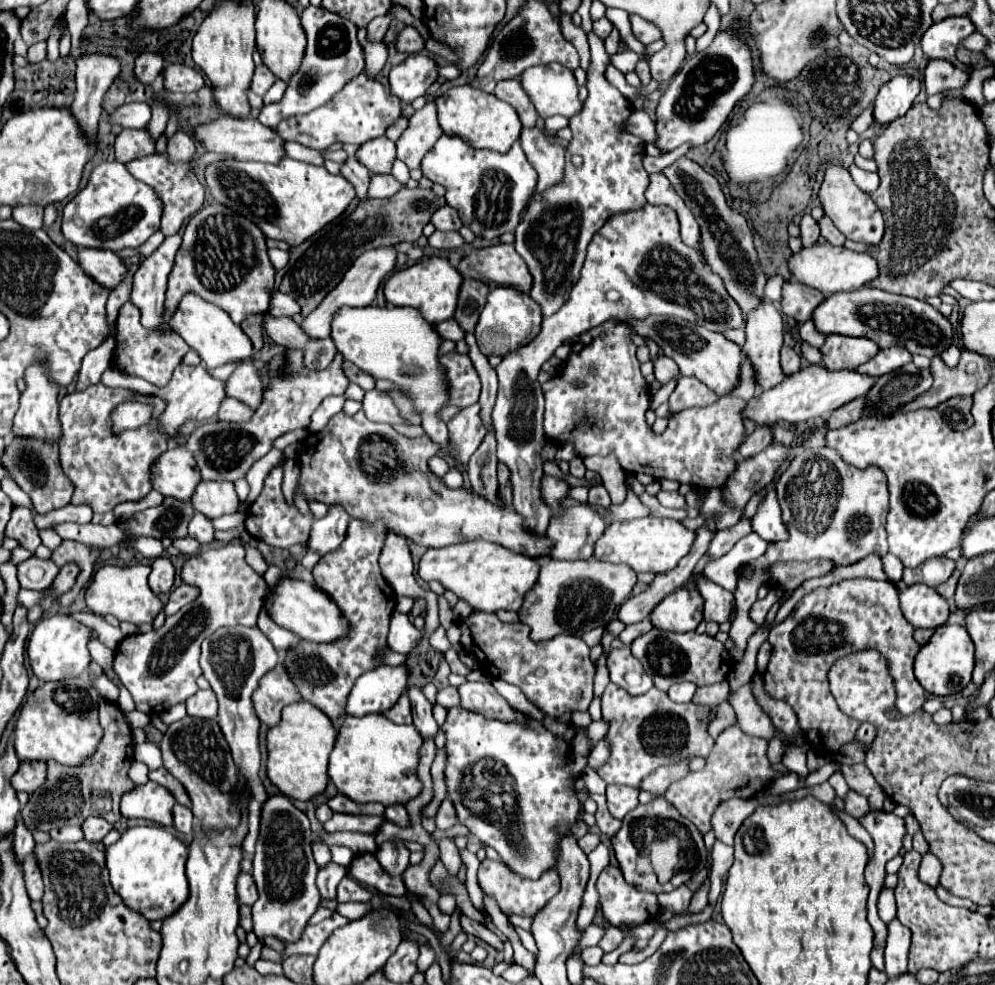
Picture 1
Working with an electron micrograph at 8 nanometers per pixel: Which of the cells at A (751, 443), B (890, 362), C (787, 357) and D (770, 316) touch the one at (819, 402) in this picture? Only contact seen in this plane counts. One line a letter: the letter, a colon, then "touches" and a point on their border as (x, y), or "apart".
A: touches (764, 425)
B: touches (865, 373)
C: touches (793, 373)
D: touches (771, 387)

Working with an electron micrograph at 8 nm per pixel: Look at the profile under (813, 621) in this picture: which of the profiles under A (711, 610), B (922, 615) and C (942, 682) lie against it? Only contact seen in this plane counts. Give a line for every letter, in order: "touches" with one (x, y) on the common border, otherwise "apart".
A: apart
B: touches (902, 612)
C: touches (914, 673)

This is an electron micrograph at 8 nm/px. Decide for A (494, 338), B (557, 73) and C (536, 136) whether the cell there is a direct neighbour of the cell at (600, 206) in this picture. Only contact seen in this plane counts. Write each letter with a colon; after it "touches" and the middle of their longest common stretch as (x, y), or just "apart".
A: touches (537, 302)
B: touches (578, 112)
C: touches (562, 175)

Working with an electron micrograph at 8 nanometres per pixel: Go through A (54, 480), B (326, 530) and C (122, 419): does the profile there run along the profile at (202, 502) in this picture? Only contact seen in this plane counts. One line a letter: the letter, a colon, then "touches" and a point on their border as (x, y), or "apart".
A: apart
B: apart
C: apart

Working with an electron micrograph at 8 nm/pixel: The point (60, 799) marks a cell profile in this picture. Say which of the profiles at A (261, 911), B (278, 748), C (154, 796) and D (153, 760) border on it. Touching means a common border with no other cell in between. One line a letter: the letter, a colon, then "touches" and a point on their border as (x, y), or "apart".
A: apart
B: apart
C: touches (120, 800)
D: touches (133, 751)

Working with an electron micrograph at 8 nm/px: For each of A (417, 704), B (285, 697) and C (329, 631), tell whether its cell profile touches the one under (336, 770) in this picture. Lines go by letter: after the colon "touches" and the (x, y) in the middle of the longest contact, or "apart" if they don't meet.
A: touches (417, 730)
B: apart
C: apart

